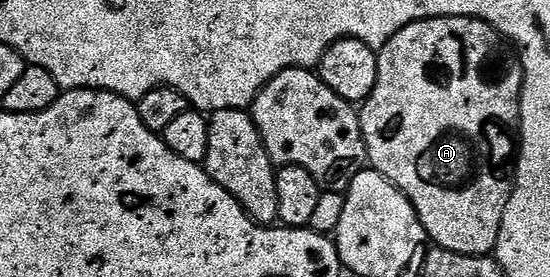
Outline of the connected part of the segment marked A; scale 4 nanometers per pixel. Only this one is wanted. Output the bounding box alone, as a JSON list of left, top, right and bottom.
[360,17,522,256]

